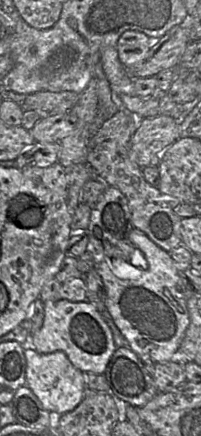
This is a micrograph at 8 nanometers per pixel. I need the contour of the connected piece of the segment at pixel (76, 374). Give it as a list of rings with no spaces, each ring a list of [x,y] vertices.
[[[33,348],[24,350],[26,359],[26,386],[36,395],[43,408],[52,414],[62,415],[74,410],[82,401],[85,373],[73,366],[62,351],[41,354]]]

